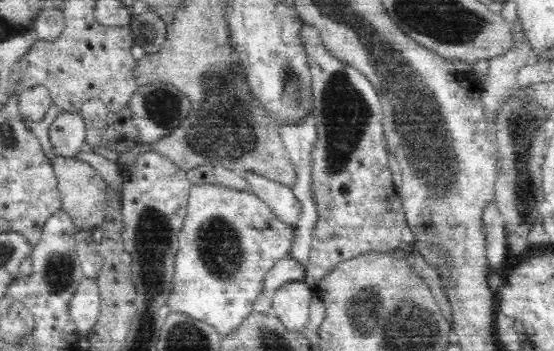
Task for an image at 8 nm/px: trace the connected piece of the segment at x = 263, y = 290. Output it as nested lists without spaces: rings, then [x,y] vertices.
[[[289,255],[266,271],[261,287],[259,287],[259,294],[272,298],[279,288],[291,282],[303,281],[303,277],[303,270]]]

